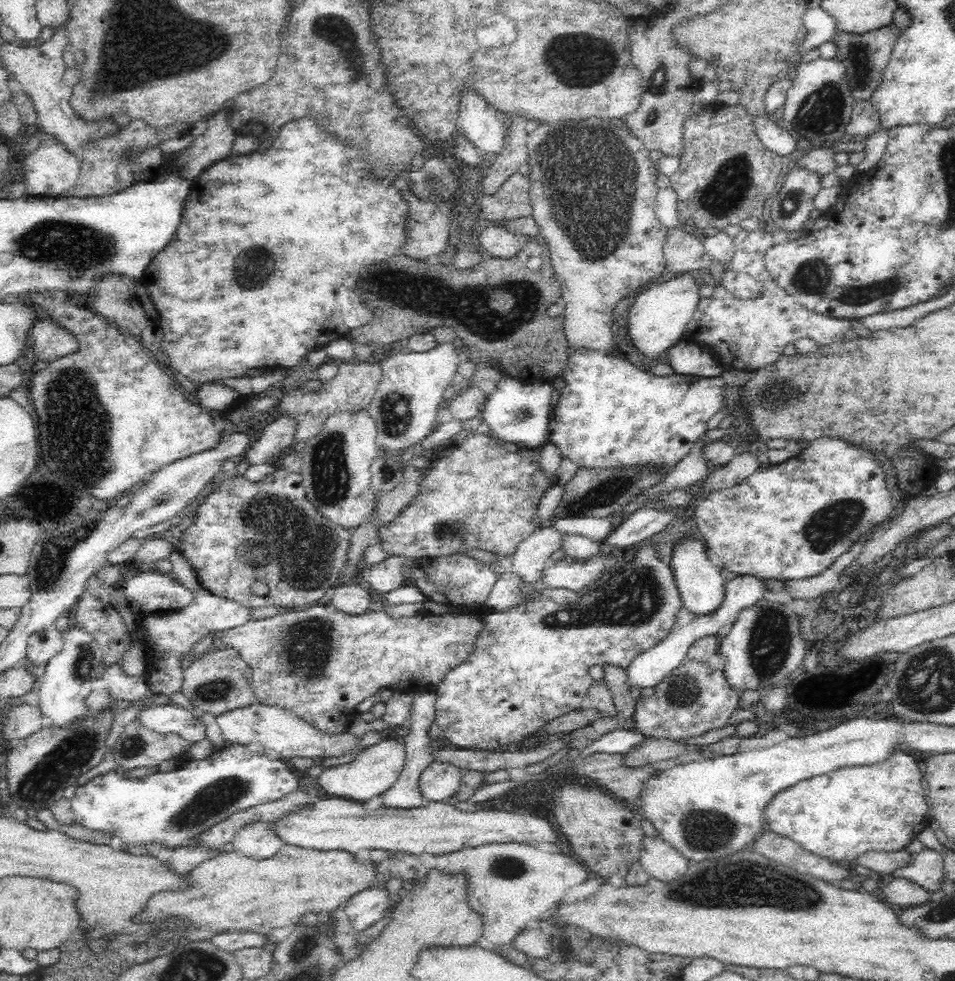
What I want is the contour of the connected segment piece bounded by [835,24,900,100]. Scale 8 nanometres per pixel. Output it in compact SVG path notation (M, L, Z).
M893 24L863 35L841 33L835 58L846 67L847 79L854 99L869 100L871 98L872 92L878 88L878 84L882 80L882 75L899 36L900 33Z

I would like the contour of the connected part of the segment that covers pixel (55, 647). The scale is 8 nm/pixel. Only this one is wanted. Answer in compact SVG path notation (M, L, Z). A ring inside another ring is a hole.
M50 626L41 632L29 635L27 641L27 661L34 666L48 664L58 652L63 650L64 632Z

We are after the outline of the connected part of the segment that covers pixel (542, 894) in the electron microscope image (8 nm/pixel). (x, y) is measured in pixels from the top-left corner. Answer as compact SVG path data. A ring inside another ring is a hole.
M519 842L478 844L436 854L434 870L448 879L464 879L469 908L480 917L485 938L496 946L509 944L530 920L545 917L568 888L588 877L582 865L566 854L536 850Z

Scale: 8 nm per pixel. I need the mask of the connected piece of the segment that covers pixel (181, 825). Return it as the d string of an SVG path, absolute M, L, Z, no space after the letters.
M230 745L226 750L213 752L204 760L189 761L184 768L172 772L154 773L139 779L128 779L121 776L120 771L109 771L95 776L83 785L70 792L70 799L76 822L88 828L105 828L113 830L121 840L129 844L140 842L165 842L165 844L180 844L210 828L212 824L224 820L233 812L252 808L257 804L280 800L288 793L297 790L298 778L291 770L291 765L282 758L273 755L254 754L245 745Z

